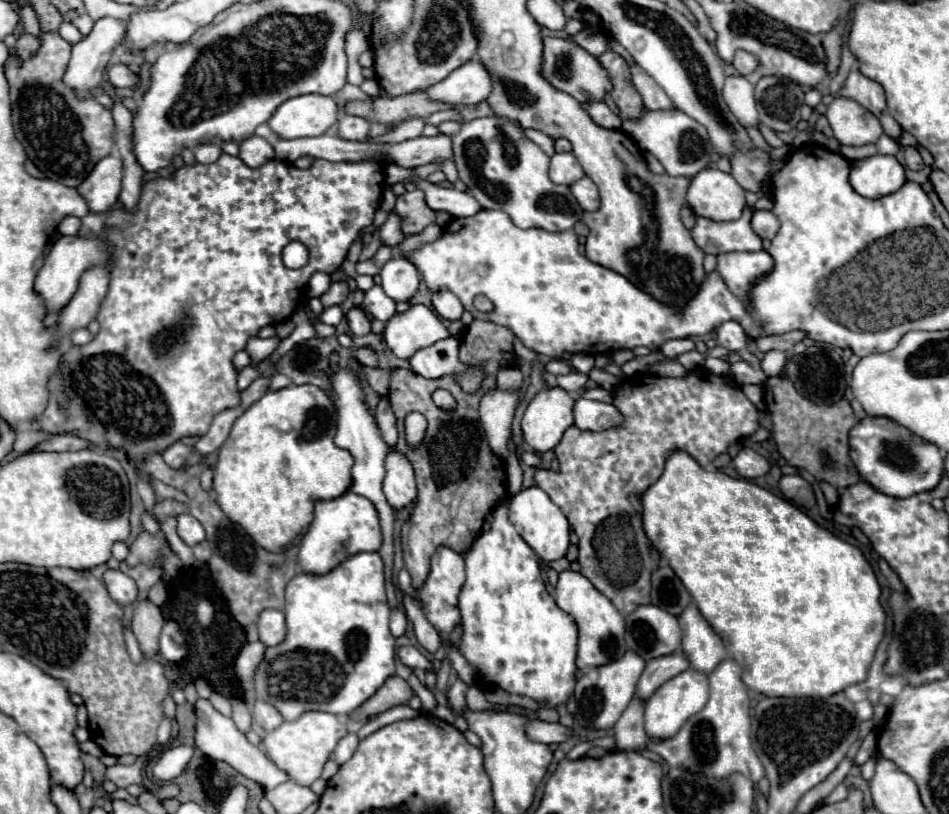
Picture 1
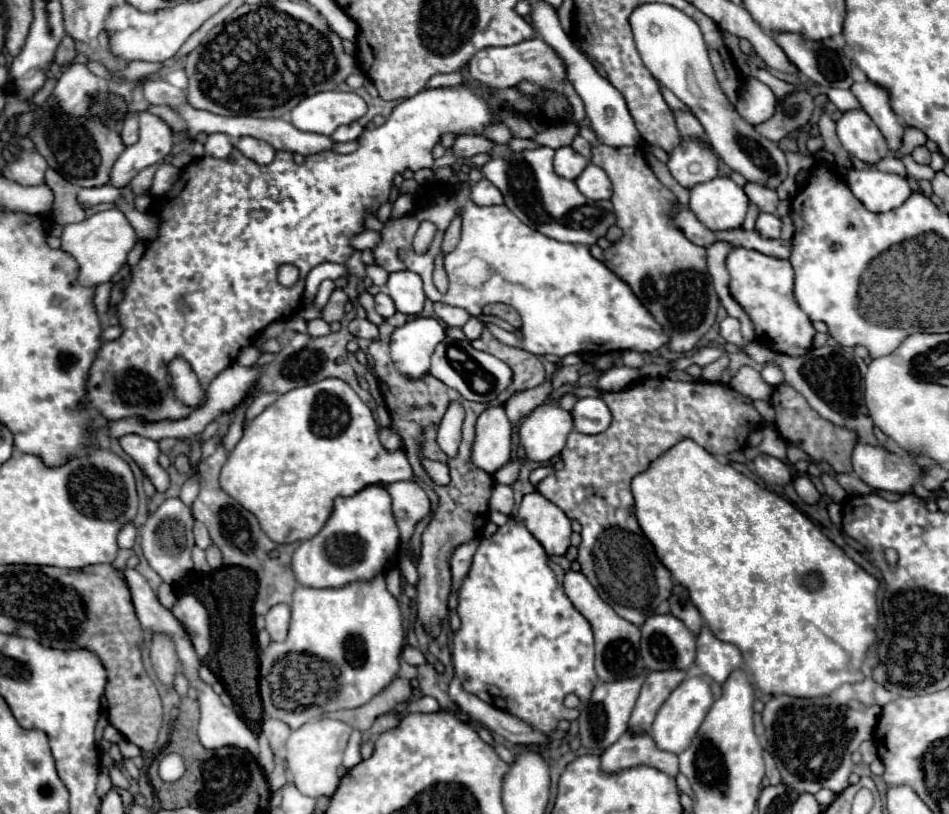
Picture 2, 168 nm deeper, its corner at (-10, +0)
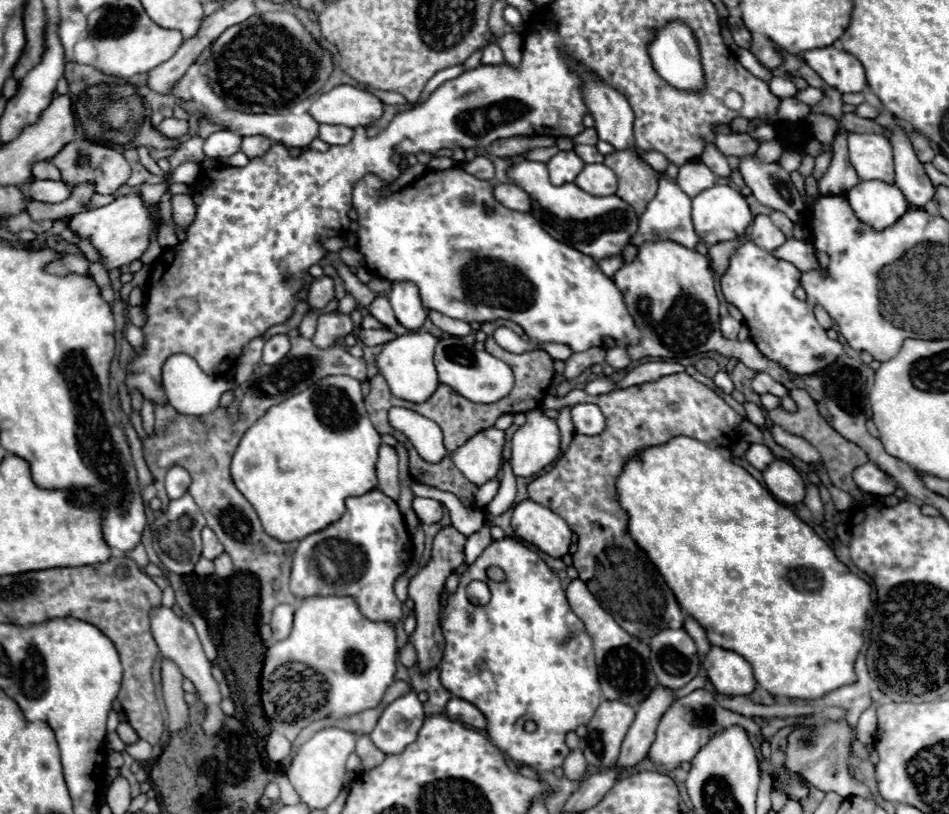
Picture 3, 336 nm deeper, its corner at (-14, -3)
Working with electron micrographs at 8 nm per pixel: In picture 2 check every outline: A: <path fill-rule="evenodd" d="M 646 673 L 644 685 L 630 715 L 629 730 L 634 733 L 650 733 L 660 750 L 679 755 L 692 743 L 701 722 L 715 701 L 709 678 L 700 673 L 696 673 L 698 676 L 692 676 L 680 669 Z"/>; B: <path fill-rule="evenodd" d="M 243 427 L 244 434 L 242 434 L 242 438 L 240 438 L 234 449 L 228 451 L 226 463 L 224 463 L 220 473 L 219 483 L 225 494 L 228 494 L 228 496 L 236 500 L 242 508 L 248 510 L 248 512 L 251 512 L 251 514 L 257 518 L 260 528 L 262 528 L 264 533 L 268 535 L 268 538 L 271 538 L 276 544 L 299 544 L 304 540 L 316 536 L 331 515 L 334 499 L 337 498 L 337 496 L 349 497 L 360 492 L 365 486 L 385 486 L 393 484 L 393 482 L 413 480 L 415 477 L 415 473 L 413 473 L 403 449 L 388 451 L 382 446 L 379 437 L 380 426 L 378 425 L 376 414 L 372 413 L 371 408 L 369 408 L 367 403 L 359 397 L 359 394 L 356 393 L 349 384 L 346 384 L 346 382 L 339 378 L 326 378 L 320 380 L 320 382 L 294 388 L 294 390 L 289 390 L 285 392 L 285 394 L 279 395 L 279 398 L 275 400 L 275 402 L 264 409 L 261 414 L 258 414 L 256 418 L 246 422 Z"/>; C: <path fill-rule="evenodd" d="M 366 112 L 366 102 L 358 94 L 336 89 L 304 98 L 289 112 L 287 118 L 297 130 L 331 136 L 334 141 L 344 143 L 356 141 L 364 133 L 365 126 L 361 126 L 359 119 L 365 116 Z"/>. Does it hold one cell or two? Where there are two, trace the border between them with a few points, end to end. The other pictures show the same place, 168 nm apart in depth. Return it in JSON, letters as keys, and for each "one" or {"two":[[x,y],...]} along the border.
{"A":{"two":[[688,674],[659,706],[648,730],[649,732]]},"B":"one","C":{"two":[[358,121],[355,120],[340,125],[331,134],[332,136]]}}

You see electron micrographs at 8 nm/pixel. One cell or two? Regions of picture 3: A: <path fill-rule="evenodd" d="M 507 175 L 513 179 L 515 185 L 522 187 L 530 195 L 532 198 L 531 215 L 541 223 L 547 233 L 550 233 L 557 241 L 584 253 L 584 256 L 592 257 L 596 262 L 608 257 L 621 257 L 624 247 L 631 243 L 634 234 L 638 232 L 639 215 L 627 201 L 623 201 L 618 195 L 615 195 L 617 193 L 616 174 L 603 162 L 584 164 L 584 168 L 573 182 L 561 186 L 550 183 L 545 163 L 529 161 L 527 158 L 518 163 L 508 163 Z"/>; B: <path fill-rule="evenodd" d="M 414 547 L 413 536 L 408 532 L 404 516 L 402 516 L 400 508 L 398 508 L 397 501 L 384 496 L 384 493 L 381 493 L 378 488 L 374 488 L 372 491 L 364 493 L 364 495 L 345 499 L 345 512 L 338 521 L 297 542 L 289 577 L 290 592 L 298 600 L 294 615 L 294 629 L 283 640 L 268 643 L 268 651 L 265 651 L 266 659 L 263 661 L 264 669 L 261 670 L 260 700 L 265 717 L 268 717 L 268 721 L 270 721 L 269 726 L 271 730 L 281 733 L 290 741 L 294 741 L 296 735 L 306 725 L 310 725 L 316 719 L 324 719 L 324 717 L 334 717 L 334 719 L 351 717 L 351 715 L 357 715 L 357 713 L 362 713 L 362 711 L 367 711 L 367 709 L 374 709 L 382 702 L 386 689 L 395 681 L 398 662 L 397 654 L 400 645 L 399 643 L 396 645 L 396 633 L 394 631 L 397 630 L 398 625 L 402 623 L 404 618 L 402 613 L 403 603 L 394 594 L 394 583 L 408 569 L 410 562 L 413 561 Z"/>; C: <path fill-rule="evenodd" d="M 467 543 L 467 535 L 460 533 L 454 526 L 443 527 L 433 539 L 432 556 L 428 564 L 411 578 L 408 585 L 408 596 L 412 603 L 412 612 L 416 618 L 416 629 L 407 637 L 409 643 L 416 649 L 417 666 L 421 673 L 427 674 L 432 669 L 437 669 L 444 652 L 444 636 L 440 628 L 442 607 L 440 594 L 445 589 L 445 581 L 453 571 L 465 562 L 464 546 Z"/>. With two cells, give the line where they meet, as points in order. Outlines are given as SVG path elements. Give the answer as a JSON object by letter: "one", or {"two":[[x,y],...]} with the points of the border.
{"A":{"two":[[573,182],[586,192],[594,195],[614,195]]},"B":{"two":[[298,601],[317,595],[347,596],[370,620],[388,622],[396,627]]},"C":"one"}

